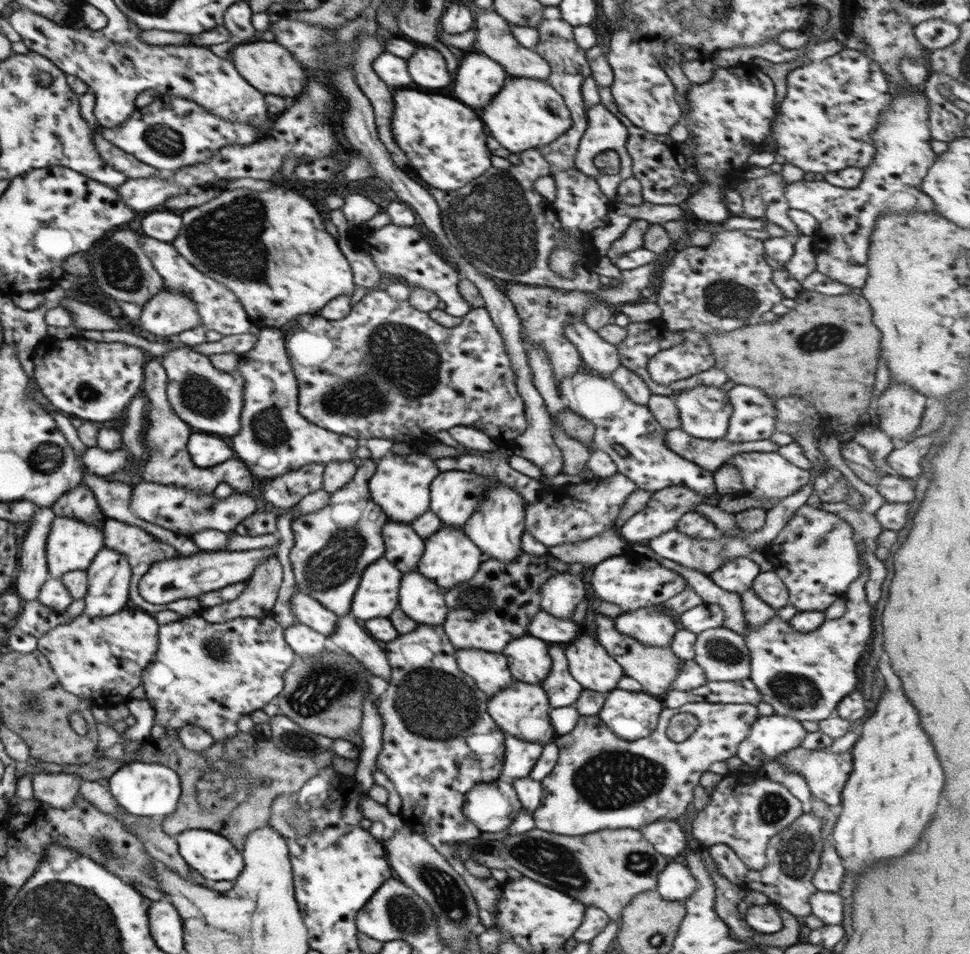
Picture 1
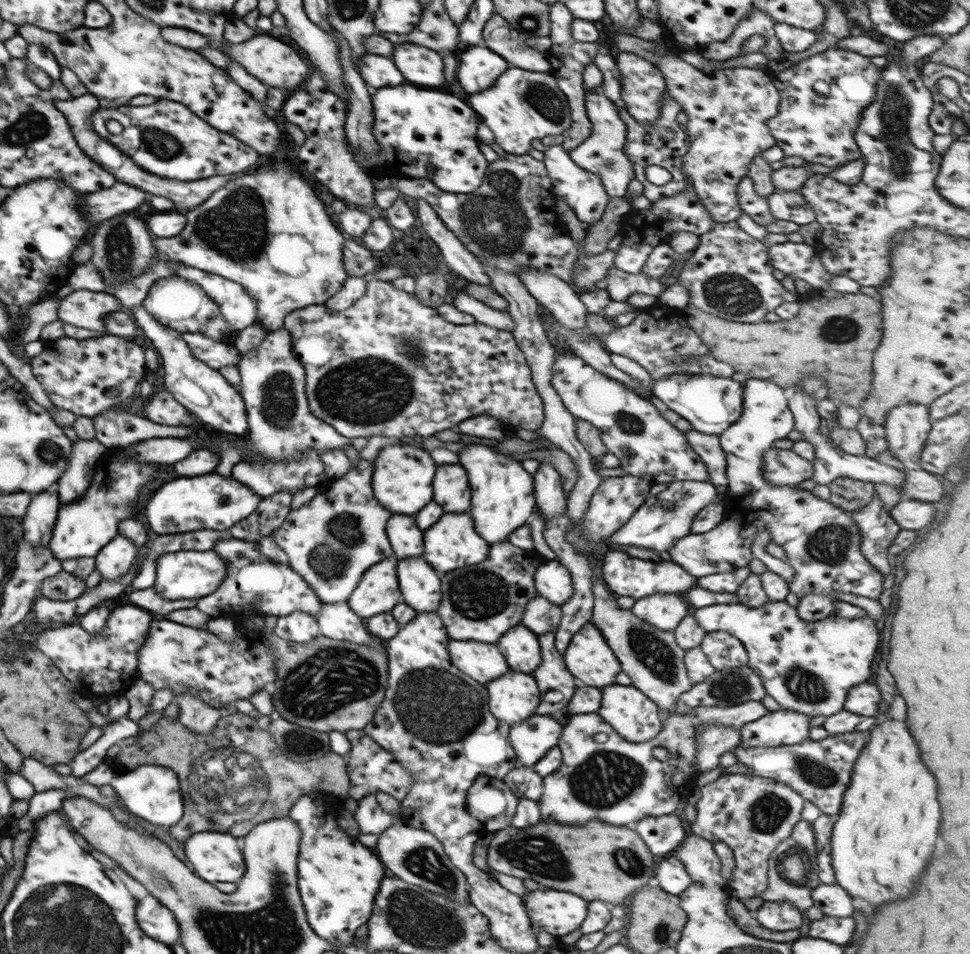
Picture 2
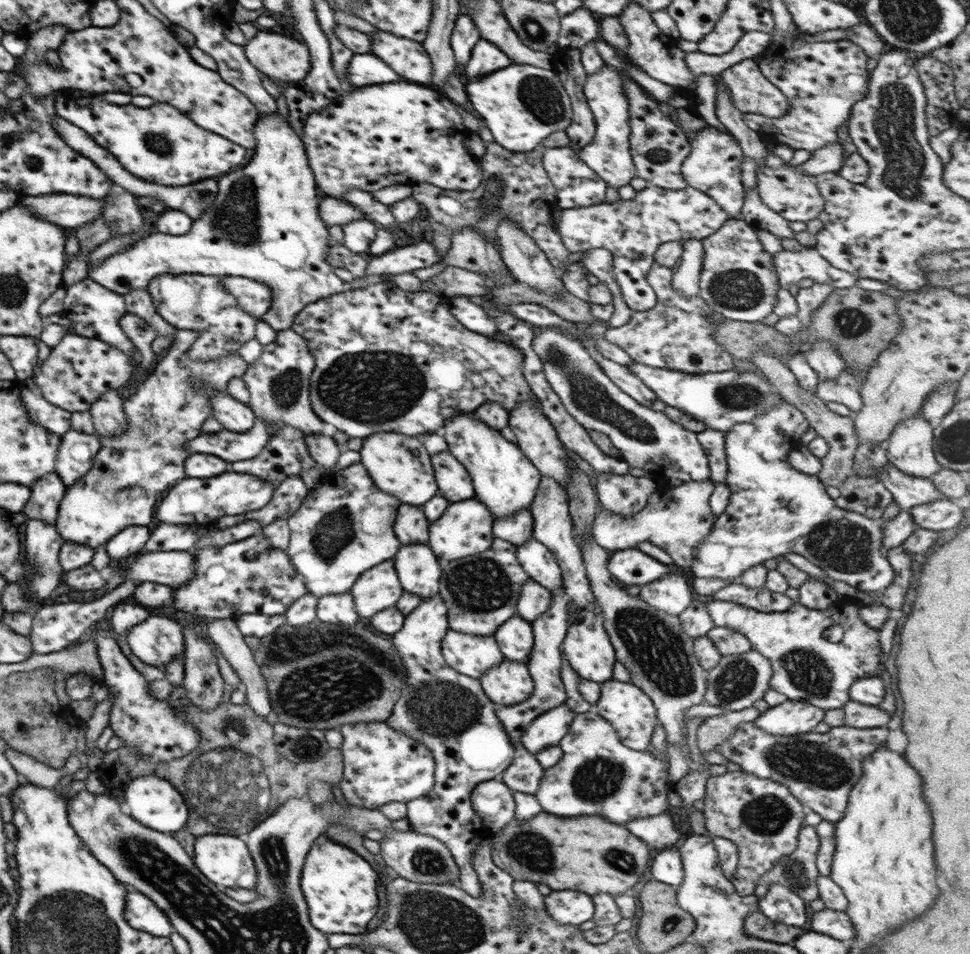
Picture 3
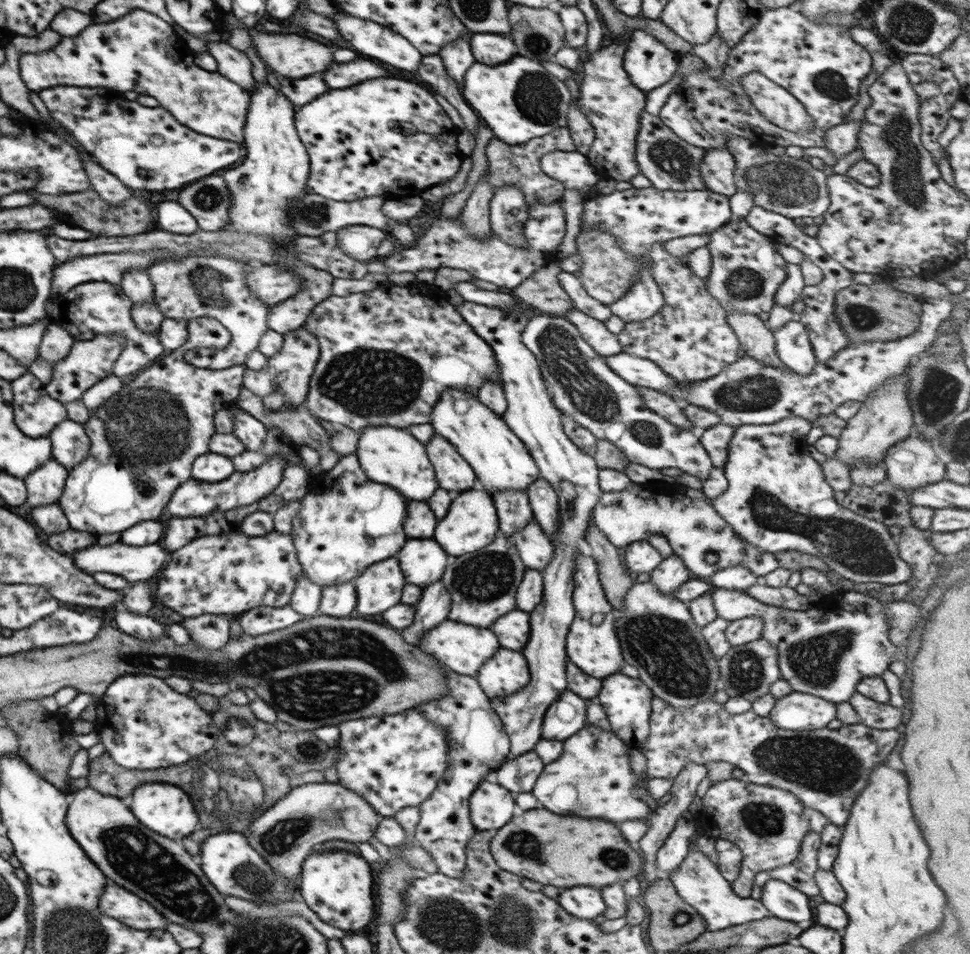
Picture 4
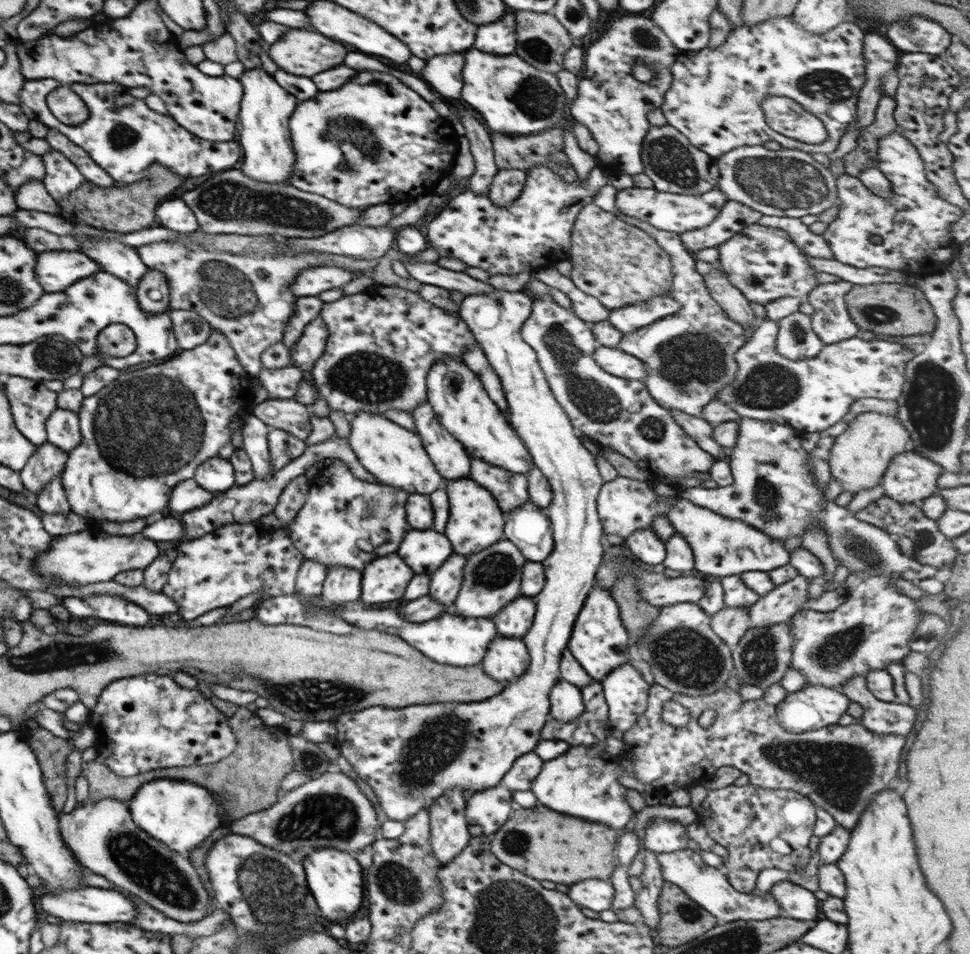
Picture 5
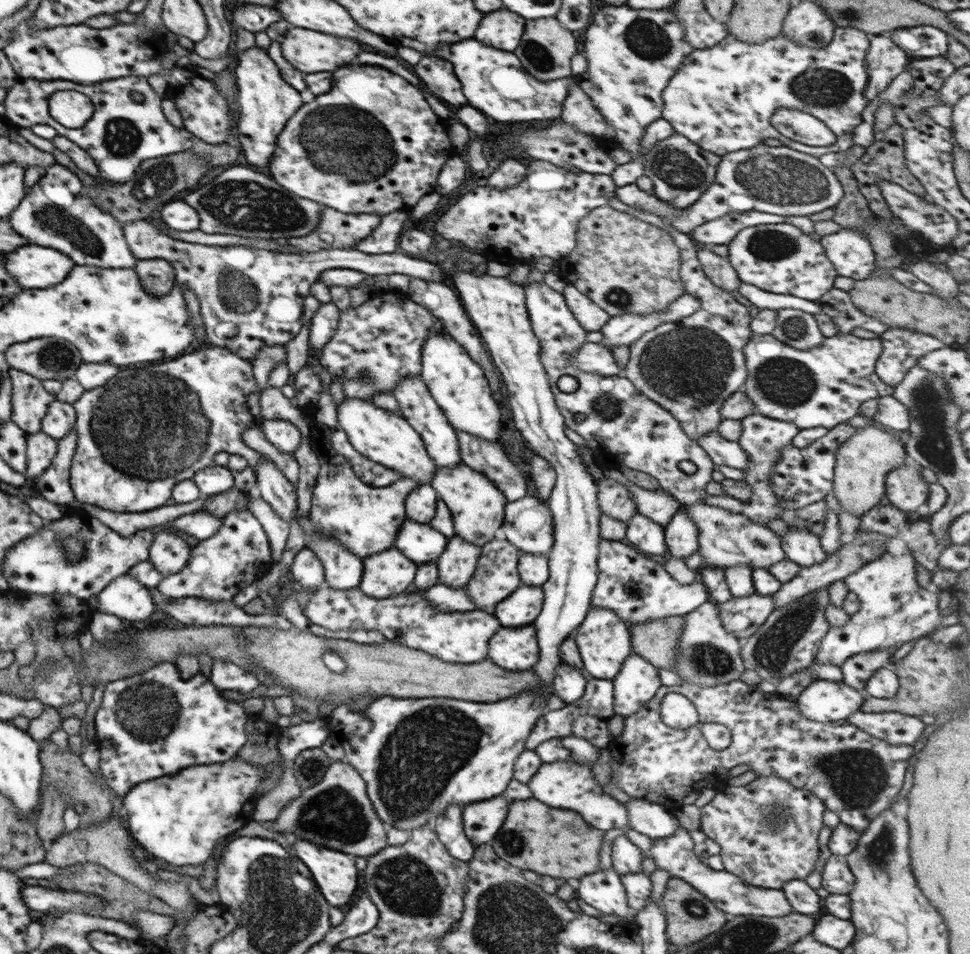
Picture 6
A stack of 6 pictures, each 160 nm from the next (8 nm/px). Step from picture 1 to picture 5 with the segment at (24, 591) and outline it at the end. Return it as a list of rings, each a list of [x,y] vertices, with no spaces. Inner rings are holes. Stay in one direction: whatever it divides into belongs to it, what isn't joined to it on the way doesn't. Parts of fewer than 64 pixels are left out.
[[[50,442],[37,445],[36,451],[18,471],[23,492],[34,494],[34,497],[39,494],[41,489],[63,470],[66,458],[67,454]]]

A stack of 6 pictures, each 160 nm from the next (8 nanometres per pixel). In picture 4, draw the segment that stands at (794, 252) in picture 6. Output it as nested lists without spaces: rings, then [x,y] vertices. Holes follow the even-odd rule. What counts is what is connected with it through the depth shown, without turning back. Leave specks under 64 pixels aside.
[[[744,221],[725,224],[710,232],[706,249],[710,254],[710,271],[704,278],[707,292],[725,310],[738,310],[757,315],[769,312],[774,305],[777,287],[785,280],[786,264],[775,243]]]

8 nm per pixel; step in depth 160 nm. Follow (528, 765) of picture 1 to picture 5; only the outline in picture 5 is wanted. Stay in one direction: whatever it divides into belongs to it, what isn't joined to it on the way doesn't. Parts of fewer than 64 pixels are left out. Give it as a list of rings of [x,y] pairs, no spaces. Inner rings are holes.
[[[561,678],[551,688],[548,701],[550,702],[548,716],[559,722],[575,720],[584,709],[580,689]]]

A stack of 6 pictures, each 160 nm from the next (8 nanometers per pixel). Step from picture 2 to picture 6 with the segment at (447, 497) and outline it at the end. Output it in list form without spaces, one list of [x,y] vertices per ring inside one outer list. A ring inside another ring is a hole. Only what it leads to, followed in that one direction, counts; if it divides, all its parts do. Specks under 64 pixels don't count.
[[[419,375],[407,376],[403,380],[400,380],[391,394],[398,402],[400,415],[421,437],[424,449],[432,462],[435,462],[436,467],[451,468],[459,464],[461,457],[454,428],[447,422],[442,410],[437,406],[433,398],[431,398],[427,387],[423,384]]]

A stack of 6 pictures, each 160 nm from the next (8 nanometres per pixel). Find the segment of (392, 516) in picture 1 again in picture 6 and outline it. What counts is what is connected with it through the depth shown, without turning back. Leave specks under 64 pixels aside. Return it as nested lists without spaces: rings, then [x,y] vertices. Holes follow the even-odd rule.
[[[344,397],[336,408],[336,419],[337,428],[346,434],[348,443],[361,456],[398,472],[402,478],[414,478],[417,484],[430,484],[436,467],[426,453],[421,437],[399,413],[383,410],[371,401]]]

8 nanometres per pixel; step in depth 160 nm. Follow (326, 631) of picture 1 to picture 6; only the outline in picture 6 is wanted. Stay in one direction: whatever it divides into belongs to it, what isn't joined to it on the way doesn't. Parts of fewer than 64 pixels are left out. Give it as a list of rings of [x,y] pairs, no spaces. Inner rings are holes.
[[[249,509],[232,510],[224,515],[215,534],[191,548],[187,564],[169,577],[163,577],[155,589],[169,600],[197,597],[231,601],[247,585],[262,577],[272,564],[271,550],[262,526]]]

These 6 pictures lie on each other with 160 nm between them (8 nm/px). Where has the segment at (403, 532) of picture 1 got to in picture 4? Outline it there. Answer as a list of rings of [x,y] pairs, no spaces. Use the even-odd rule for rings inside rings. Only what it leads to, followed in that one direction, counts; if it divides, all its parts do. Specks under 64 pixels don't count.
[[[407,501],[406,515],[402,524],[407,538],[432,538],[437,519],[433,516],[426,501]]]

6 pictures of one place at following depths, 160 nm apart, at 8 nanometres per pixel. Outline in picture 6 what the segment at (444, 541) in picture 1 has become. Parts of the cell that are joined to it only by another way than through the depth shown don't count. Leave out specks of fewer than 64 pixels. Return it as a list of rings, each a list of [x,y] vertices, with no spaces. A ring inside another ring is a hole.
[[[461,462],[451,468],[436,467],[432,478],[431,488],[449,508],[454,536],[459,536],[461,540],[479,548],[493,539],[495,530],[501,526],[507,502],[492,481]]]

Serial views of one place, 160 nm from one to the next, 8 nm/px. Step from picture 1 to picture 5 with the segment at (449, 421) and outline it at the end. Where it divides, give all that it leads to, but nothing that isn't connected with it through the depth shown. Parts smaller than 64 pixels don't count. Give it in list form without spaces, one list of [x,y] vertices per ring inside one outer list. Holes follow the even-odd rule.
[[[390,285],[388,287],[383,286],[383,290],[387,294],[379,294],[379,292],[373,292],[373,294],[354,294],[354,295],[342,295],[339,300],[334,300],[330,303],[322,303],[318,316],[325,324],[327,329],[327,340],[325,343],[325,349],[311,367],[308,374],[310,381],[315,387],[318,398],[323,398],[329,407],[329,410],[340,410],[347,415],[353,414],[353,412],[371,412],[373,414],[383,415],[388,410],[401,410],[403,412],[412,412],[412,410],[418,405],[426,402],[426,376],[429,369],[433,366],[436,360],[441,357],[449,357],[453,360],[462,360],[463,353],[467,352],[467,349],[475,347],[477,343],[472,335],[472,332],[467,328],[467,325],[460,320],[459,315],[453,313],[446,313],[442,308],[435,306],[433,303],[423,300],[416,291],[409,291],[400,285]]]

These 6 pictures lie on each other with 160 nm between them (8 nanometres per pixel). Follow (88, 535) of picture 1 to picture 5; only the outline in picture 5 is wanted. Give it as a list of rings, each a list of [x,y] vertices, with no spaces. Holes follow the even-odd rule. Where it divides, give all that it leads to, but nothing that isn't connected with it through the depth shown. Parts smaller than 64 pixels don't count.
[[[213,330],[209,333],[208,339],[199,344],[199,346],[195,346],[192,350],[179,351],[176,355],[159,362],[157,366],[131,370],[131,372],[118,371],[118,377],[113,382],[105,385],[99,392],[92,393],[91,396],[83,397],[77,412],[81,442],[67,452],[63,470],[59,474],[70,512],[93,521],[106,520],[107,522],[129,522],[136,518],[157,516],[153,512],[159,512],[161,508],[167,506],[171,489],[181,481],[192,479],[195,469],[201,462],[217,457],[218,450],[225,443],[229,443],[231,432],[228,429],[228,424],[231,417],[238,410],[246,410],[249,414],[249,408],[252,408],[254,402],[254,388],[252,384],[254,381],[255,379],[248,372],[245,372],[244,368],[241,368],[226,336],[219,331]]]

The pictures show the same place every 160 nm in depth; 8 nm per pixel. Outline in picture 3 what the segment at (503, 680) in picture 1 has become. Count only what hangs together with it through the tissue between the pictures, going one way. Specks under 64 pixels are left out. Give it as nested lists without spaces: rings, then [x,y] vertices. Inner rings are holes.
[[[450,629],[441,639],[440,651],[449,668],[472,679],[478,679],[505,659],[492,636],[463,634]]]

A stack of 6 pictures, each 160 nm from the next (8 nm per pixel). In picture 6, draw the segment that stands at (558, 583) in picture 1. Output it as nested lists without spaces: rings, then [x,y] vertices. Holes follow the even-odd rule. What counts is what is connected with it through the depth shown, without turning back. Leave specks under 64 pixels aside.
[[[525,495],[519,500],[507,502],[501,530],[505,540],[520,552],[546,555],[553,544],[552,516],[541,501]]]

